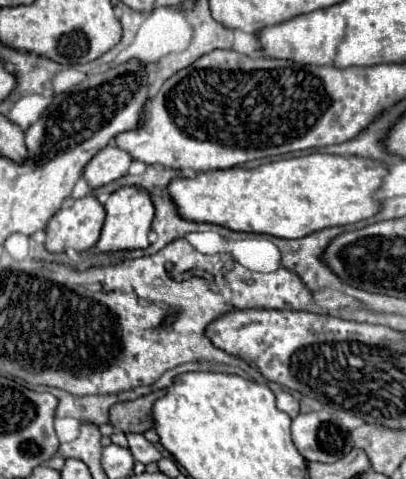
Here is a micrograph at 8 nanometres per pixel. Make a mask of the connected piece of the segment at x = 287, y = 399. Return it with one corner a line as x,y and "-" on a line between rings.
288,391
278,393
278,395
276,395
276,401
278,401
278,409
282,409
284,413
288,413
292,419
300,413
300,407
298,407
296,397
292,397

